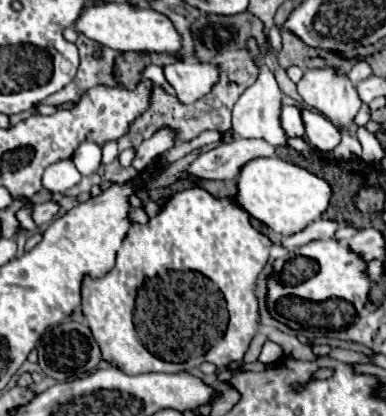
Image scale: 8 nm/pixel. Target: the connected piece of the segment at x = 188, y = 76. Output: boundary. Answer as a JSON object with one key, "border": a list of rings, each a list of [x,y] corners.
{"border":[[[188,60],[166,66],[164,74],[168,82],[174,86],[178,100],[182,104],[192,104],[206,96],[212,90],[212,86],[220,80],[220,66]]]}

